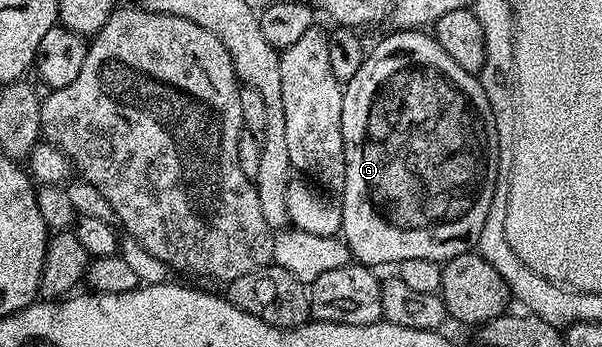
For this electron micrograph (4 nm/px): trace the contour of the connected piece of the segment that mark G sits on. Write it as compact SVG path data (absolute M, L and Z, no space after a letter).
M396 29L391 32L376 48L369 50L364 57L364 64L358 69L358 73L354 73L354 77L347 80L346 86L343 88L344 100L342 101L342 141L344 142L344 152L346 153L346 185L342 192L342 238L348 245L351 258L355 262L365 265L377 265L376 263L392 263L399 265L402 261L406 261L410 257L426 257L437 261L447 261L458 257L459 255L469 254L479 244L482 237L482 225L486 225L486 213L490 213L490 201L494 201L494 189L498 182L496 176L496 154L502 147L501 140L496 137L496 126L492 120L492 110L490 109L490 101L486 101L486 93L482 89L479 78L473 72L462 69L462 65L458 65L451 59L442 49L442 45L436 43L435 38L431 34L425 33L420 29Z

